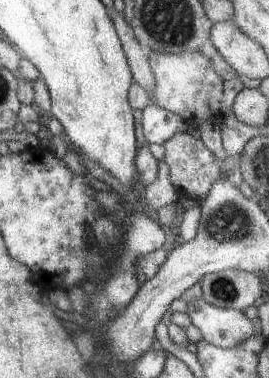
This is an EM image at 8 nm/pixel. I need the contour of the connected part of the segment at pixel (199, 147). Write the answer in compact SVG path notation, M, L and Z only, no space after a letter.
M189 131L175 133L167 142L162 144L165 147L164 161L170 168L170 179L173 186L178 190L179 196L191 196L191 198L203 199L209 194L213 183L221 177L229 174L228 160L218 160L215 155L207 149L207 146L190 134Z

